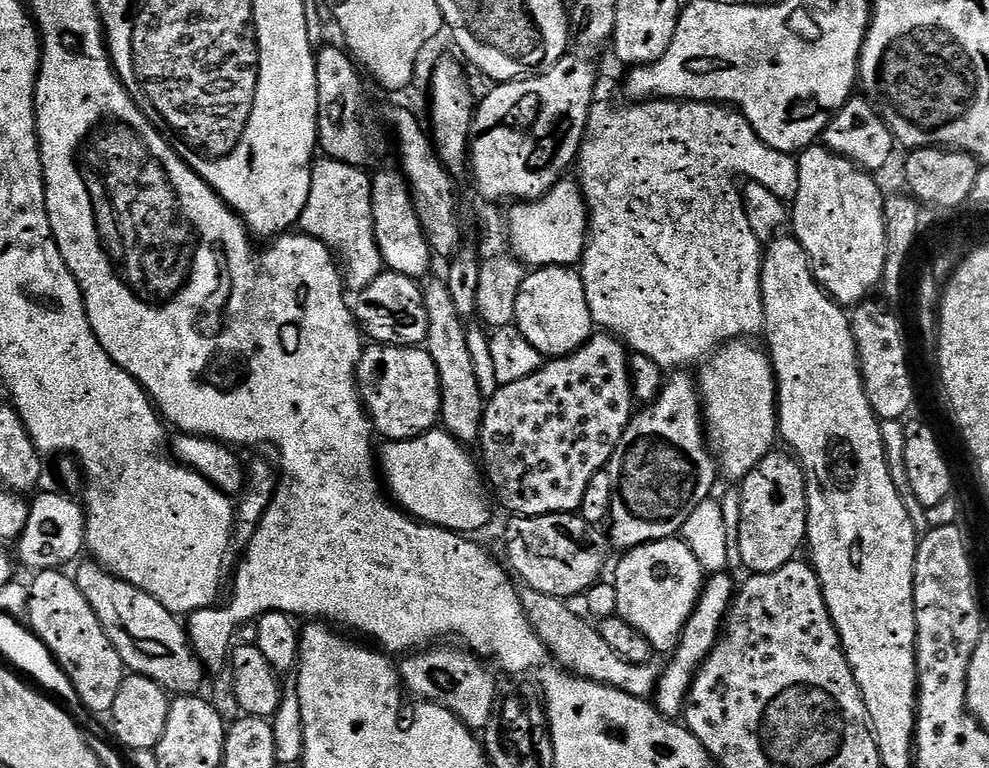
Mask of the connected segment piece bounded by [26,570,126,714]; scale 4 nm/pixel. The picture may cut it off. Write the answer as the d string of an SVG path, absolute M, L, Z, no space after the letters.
M40 570L33 575L36 577L27 585L29 604L26 620L31 631L52 651L61 670L68 675L85 709L89 713L108 714L114 706L114 698L118 698L126 669L106 630L102 630L98 614L94 614L90 602L86 602L75 579L64 574L60 570Z

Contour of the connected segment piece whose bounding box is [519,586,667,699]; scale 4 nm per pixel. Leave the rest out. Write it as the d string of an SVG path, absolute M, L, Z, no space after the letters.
M527 586L521 587L519 593L524 615L532 623L532 629L548 645L549 653L555 658L559 667L571 672L572 675L622 690L632 697L647 699L655 693L657 683L665 672L667 664L667 659L663 655L651 655L648 661L638 664L626 661L608 646L595 625L594 627L588 625L587 619L579 620L568 609L569 605L565 601L559 600L557 596L542 594Z

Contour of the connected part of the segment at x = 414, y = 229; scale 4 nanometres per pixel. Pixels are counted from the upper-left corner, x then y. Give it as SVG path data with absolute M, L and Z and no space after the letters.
M380 172L377 176L371 177L372 216L376 219L374 234L378 250L384 259L385 269L406 274L411 280L420 282L429 275L427 272L432 268L434 253L428 245L428 235L424 233L424 227L416 213L412 192L408 189L407 183L399 175L396 176L387 176L386 173Z

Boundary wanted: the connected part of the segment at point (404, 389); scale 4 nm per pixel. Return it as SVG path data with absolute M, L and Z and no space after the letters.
M376 344L365 347L356 367L356 382L360 385L360 399L364 401L373 429L384 435L385 441L410 440L437 427L440 419L440 383L434 358L420 346L389 346Z

